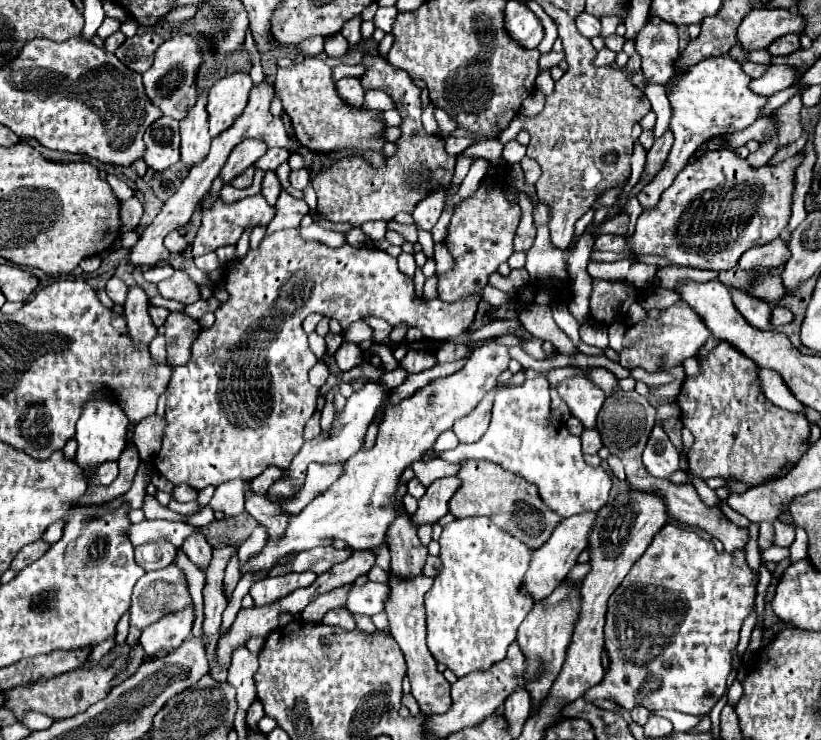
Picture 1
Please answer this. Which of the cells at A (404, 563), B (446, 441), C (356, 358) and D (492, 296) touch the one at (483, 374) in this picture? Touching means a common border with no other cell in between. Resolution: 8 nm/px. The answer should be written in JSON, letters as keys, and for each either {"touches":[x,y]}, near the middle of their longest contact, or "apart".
{"A":{"touches":[388,528]},"B":{"touches":[439,435]},"C":"apart","D":"apart"}

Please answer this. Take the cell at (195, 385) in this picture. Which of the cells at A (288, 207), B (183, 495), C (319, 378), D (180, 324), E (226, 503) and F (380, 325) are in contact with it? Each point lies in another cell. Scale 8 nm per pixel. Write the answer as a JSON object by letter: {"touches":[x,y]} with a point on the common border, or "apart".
{"A":{"touches":[281,229]},"B":{"touches":[187,485]},"C":{"touches":[309,380]},"D":{"touches":[190,352]},"E":{"touches":[231,480]},"F":{"touches":[379,317]}}

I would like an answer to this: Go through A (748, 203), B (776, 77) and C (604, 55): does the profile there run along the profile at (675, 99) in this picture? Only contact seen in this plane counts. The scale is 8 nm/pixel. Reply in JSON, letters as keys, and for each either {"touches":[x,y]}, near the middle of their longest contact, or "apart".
{"A":{"touches":[666,189]},"B":{"touches":[754,91]},"C":"apart"}

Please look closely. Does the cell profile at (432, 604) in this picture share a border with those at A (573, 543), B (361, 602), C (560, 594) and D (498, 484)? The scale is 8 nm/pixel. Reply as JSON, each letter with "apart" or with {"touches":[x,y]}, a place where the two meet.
{"A":{"touches":[521,580]},"B":"apart","C":{"touches":[523,620]},"D":{"touches":[499,527]}}

